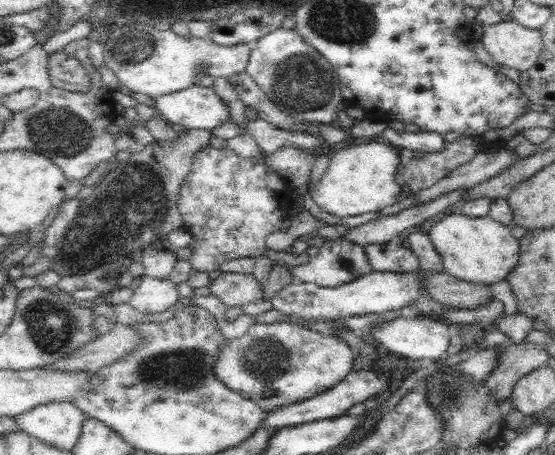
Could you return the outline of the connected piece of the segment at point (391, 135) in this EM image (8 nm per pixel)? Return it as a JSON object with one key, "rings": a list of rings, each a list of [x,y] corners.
{"rings":[[[386,127],[382,134],[394,147],[404,147],[414,151],[424,150],[425,153],[438,152],[446,144],[444,135],[436,132],[400,132]]]}

